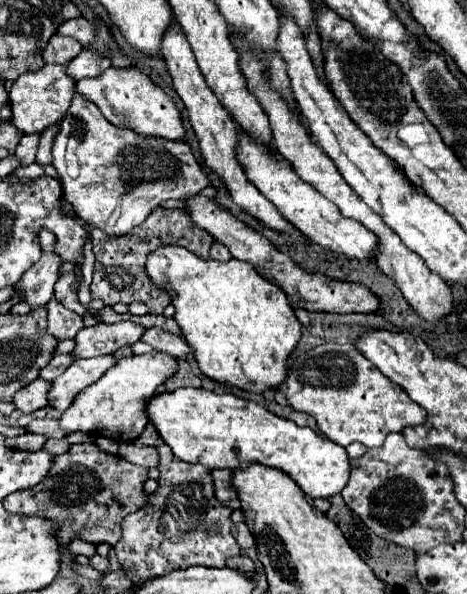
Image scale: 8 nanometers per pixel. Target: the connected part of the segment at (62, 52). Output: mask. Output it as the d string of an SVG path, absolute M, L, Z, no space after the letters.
M55 34L55 36L51 36L47 48L43 50L43 60L49 62L49 64L67 64L67 62L71 62L81 50L83 50L83 46L81 46L75 38Z

